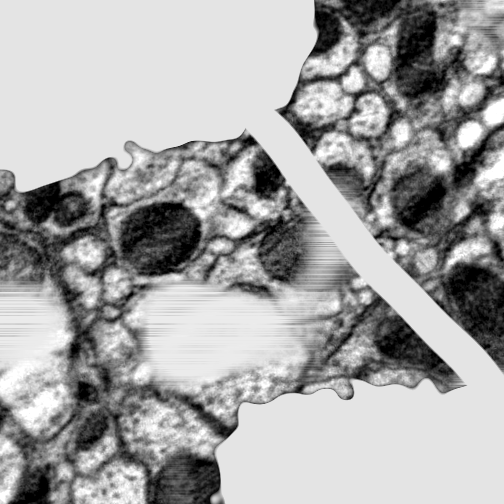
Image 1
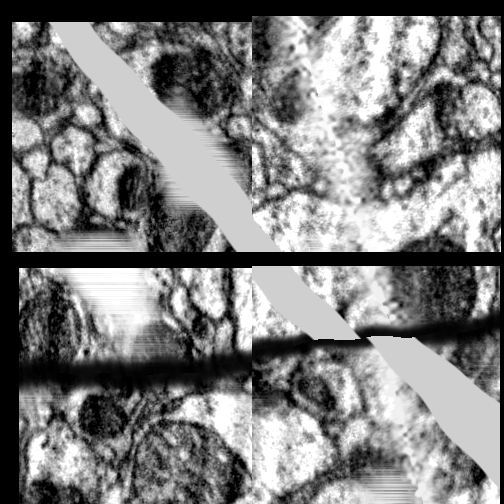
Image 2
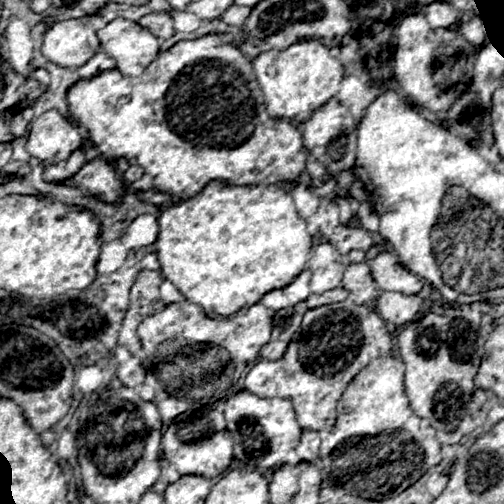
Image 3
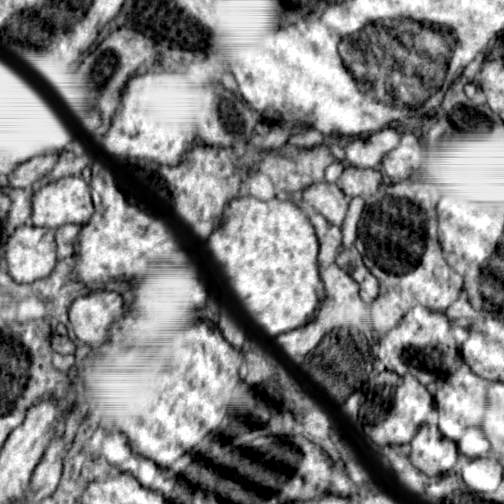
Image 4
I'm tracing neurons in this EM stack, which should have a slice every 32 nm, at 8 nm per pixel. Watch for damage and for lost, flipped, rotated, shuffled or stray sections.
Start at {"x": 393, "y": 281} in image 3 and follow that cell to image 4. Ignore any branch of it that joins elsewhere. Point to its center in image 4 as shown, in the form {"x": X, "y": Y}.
{"x": 368, "y": 151}

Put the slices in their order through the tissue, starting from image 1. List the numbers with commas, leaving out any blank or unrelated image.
1, 4, 2, 3

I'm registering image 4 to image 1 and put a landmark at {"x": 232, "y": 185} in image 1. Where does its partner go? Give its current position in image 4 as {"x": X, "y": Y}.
{"x": 423, "y": 321}

